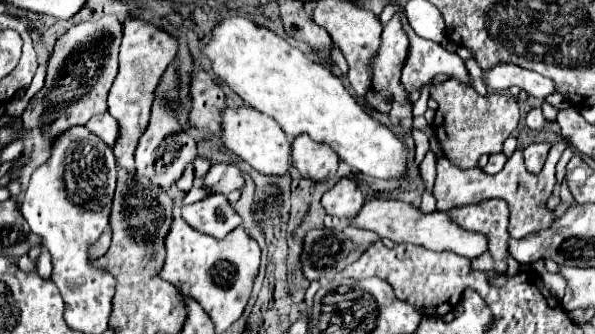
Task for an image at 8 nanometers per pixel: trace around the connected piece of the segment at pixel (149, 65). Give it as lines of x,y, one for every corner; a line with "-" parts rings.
127,20
123,24
123,42
119,52
119,74
109,90
109,114
119,122
119,138
113,146
113,154
117,158
119,168
129,170
129,174
135,174
135,146
139,138
143,136
143,130
147,130
149,124
149,112
153,104
153,92
165,72
165,68
171,64
177,50
177,42
159,28
139,22
139,20

